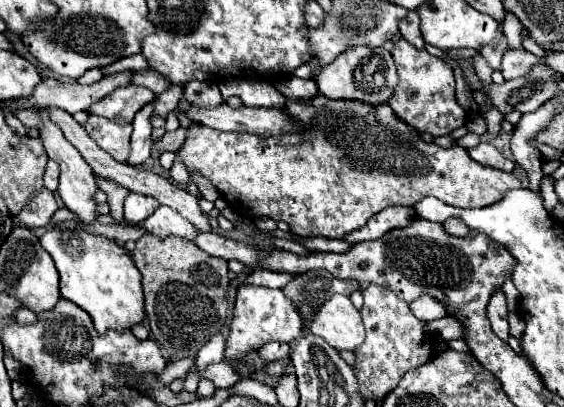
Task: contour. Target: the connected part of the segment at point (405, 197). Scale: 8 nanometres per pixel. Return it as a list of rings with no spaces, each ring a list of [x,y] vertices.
[[[317,93],[311,99],[289,99],[283,111],[299,123],[299,131],[279,137],[259,137],[251,133],[223,133],[191,123],[183,143],[185,147],[179,149],[187,169],[199,169],[217,187],[221,197],[227,199],[227,205],[237,207],[233,211],[249,221],[269,217],[287,221],[291,231],[301,237],[343,239],[389,205],[413,207],[423,197],[433,195],[453,207],[487,207],[501,201],[507,191],[521,187],[521,181],[513,173],[479,165],[463,147],[443,149],[435,143],[425,143],[387,103],[371,105],[353,99],[329,99]]]

